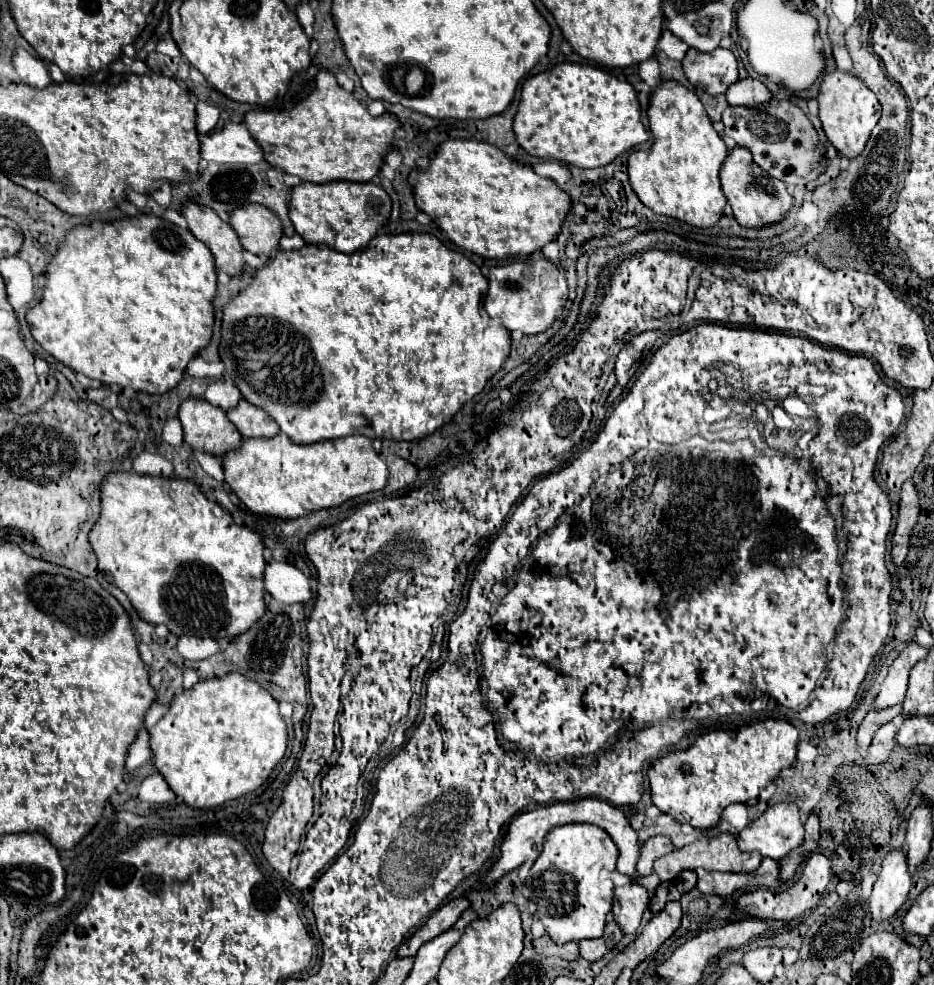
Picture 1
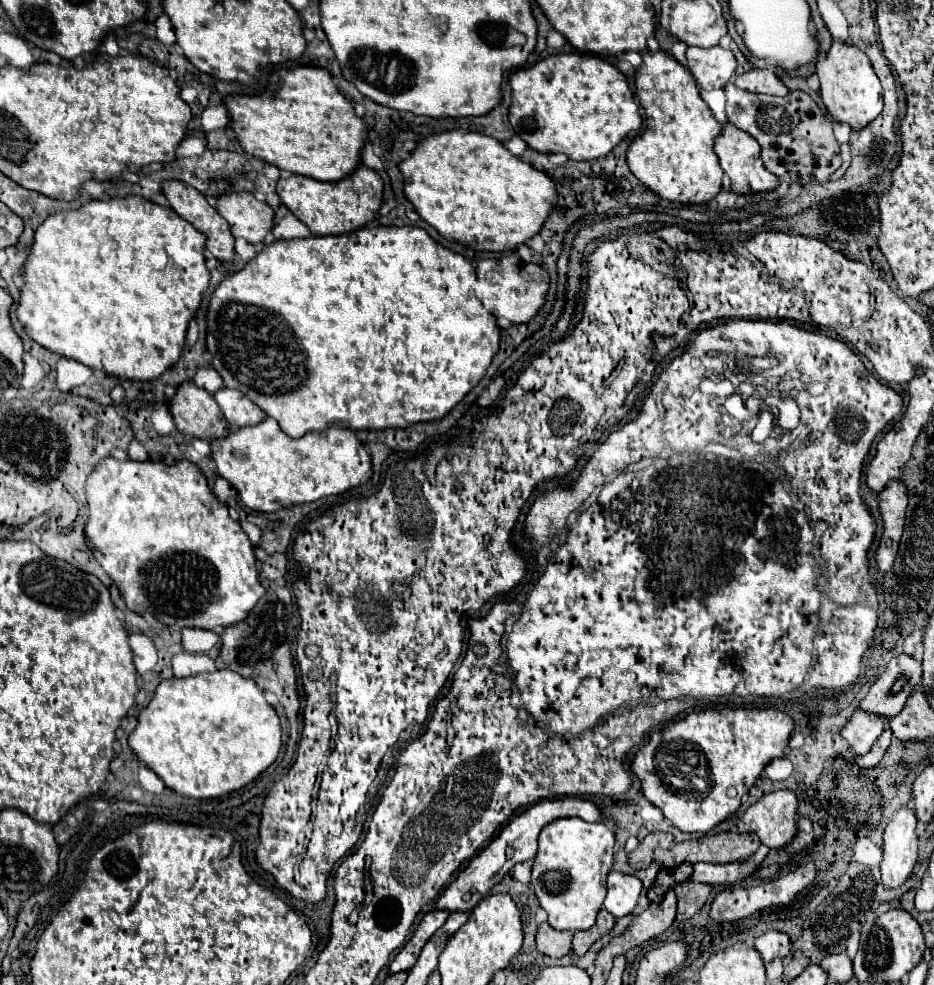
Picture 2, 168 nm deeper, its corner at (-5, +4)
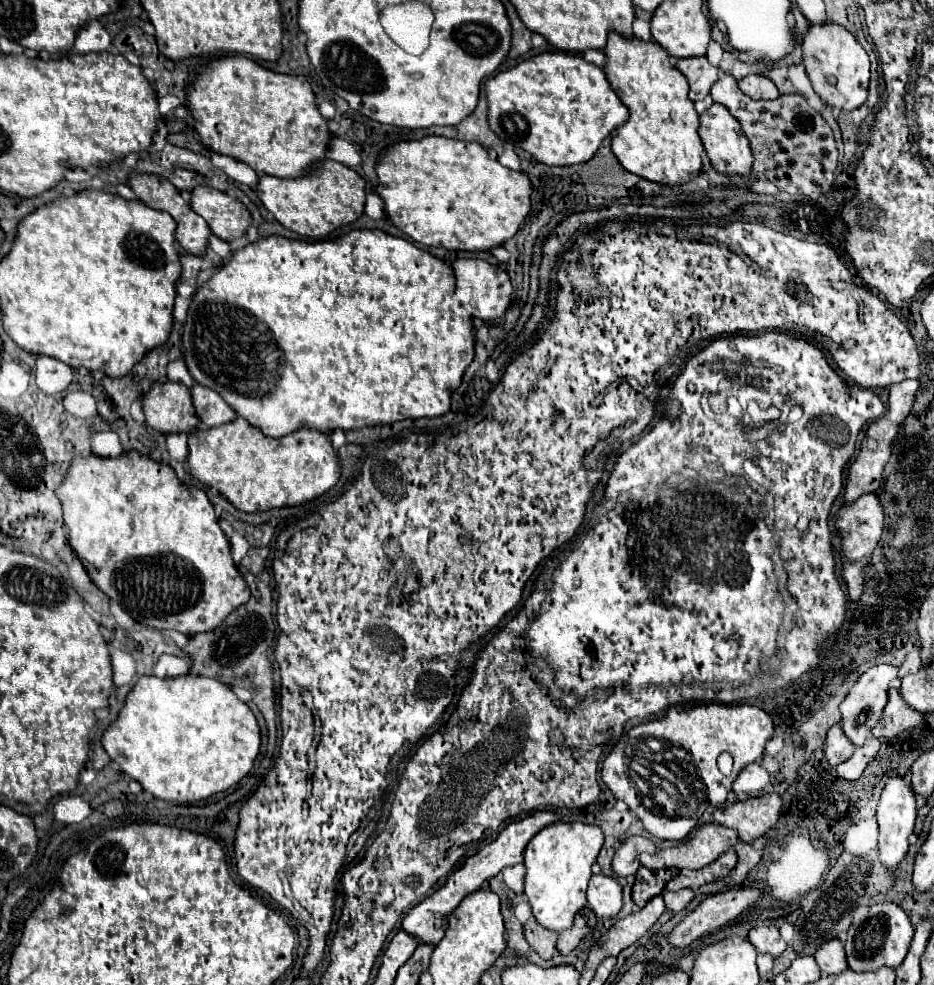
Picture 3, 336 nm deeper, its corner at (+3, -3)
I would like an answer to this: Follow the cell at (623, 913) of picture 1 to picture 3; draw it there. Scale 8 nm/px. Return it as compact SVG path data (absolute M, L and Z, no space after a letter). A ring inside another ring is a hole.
M593 874L589 880L589 908L603 918L615 916L623 906L619 882L605 874Z

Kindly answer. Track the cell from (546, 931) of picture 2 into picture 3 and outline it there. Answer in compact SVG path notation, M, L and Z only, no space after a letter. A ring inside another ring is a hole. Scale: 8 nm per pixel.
M533 916L523 924L523 934L529 946L543 958L551 960L555 954L555 942L557 942L557 932L543 928Z

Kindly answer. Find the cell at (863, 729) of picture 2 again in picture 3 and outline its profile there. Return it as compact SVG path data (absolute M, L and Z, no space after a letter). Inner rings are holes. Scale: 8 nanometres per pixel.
M835 724L829 732L827 732L827 742L825 742L825 760L829 762L829 766L837 766L841 762L845 762L847 758L851 758L851 754L855 752L855 746L845 738L843 730L839 724Z

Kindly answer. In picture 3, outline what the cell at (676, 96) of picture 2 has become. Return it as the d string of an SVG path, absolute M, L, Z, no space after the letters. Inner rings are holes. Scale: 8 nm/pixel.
M609 32L603 48L607 56L605 76L615 94L629 108L629 120L615 130L611 140L613 154L621 166L645 180L661 184L681 184L695 178L703 168L703 144L697 134L699 114L689 100L689 84L671 66L669 54L657 42L643 42L635 36L625 38Z

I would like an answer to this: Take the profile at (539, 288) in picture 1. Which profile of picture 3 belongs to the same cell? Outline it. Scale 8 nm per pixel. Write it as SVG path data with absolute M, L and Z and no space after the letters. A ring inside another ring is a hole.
M457 258L451 262L451 270L455 274L455 298L471 316L477 316L481 320L497 320L507 312L513 286L505 270L479 258Z

